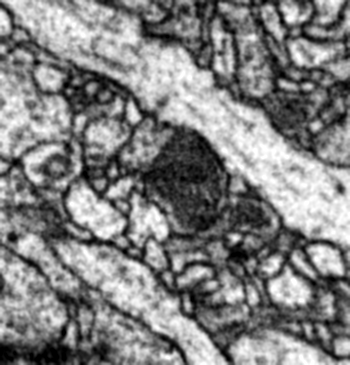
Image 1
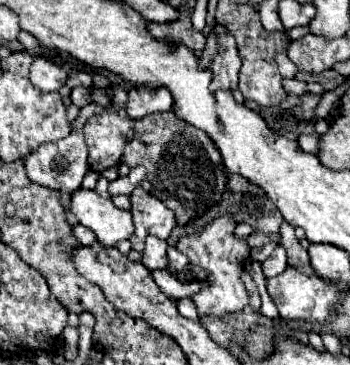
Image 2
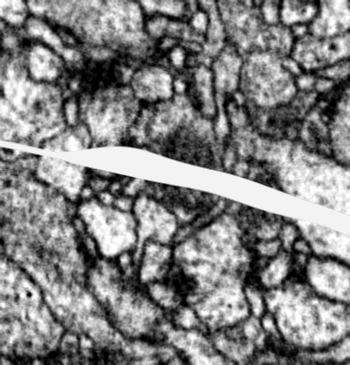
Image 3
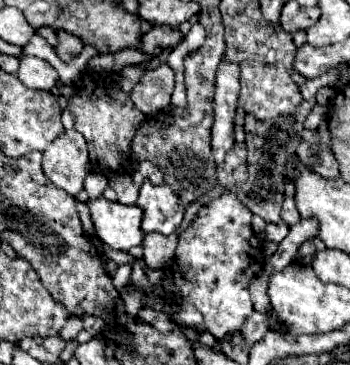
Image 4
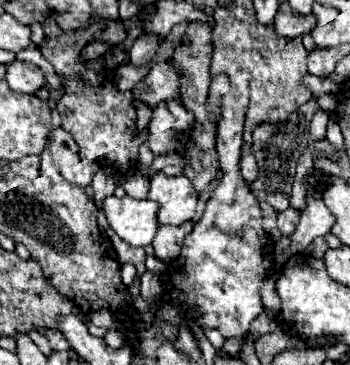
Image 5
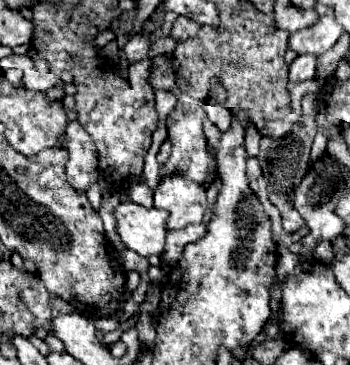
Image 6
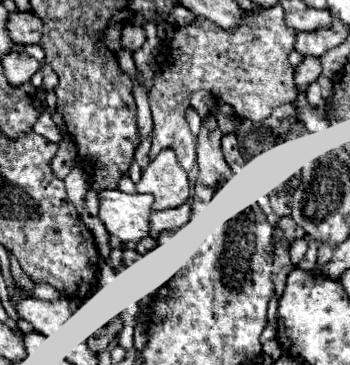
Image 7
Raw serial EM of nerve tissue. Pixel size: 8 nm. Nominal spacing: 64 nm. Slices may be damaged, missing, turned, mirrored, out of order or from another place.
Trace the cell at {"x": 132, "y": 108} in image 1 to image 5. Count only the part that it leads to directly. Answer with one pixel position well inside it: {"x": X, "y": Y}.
{"x": 162, "y": 83}

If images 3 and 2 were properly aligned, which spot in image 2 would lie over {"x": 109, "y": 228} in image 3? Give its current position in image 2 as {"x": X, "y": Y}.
{"x": 110, "y": 224}

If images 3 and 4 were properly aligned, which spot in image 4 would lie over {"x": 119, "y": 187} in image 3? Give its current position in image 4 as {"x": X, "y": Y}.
{"x": 120, "y": 179}

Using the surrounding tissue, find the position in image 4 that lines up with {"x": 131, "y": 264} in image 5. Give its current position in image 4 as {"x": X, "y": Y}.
{"x": 123, "y": 268}

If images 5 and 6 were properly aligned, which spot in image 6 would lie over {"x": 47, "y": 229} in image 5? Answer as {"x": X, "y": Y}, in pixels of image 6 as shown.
{"x": 51, "y": 236}

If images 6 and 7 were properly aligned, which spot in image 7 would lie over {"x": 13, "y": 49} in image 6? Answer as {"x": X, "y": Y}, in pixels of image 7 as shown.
{"x": 20, "y": 46}

